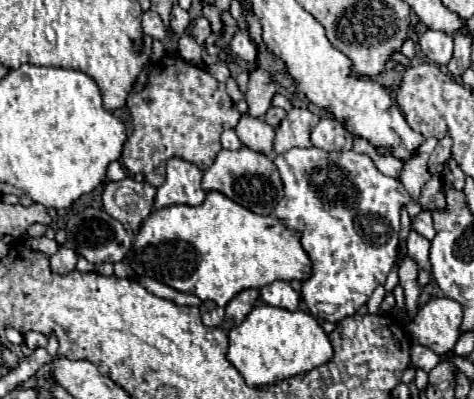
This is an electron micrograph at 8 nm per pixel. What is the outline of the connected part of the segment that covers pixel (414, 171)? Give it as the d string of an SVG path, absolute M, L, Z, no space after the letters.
M430 137L430 139L426 141L426 145L420 147L420 149L416 151L416 155L410 157L410 159L404 163L404 167L402 167L400 181L402 181L402 185L406 187L406 191L410 193L410 199L412 199L412 201L406 205L410 217L414 217L414 215L418 215L418 213L422 211L418 199L420 199L422 187L424 187L426 181L430 179L430 173L428 173L428 169L426 169L426 161L428 161L428 153L430 153L436 145L438 145L438 141L436 141L434 137Z

